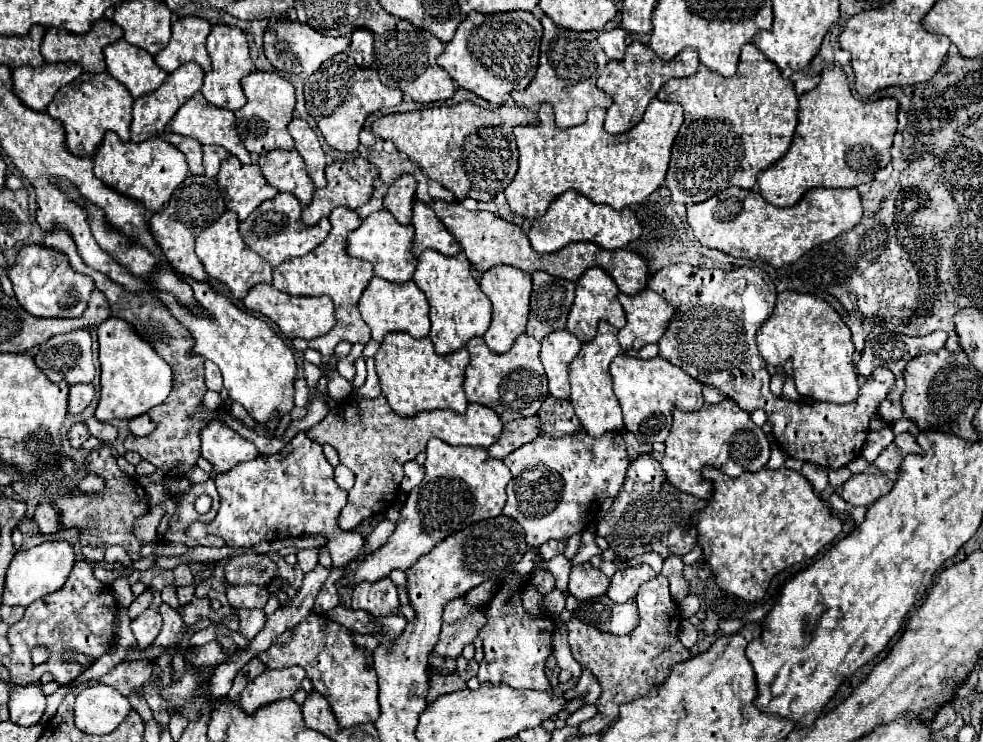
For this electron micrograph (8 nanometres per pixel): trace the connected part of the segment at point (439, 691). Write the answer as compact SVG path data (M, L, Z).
M458 674L452 676L432 676L430 678L430 692L428 692L428 704L434 702L436 698L456 692L456 690L464 690L466 688L466 680L462 680Z

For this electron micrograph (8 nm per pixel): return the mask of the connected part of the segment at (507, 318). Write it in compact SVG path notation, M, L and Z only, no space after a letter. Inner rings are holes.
M494 266L488 272L482 274L480 290L488 296L492 302L492 324L488 332L484 334L486 346L494 354L504 354L512 348L514 340L524 332L528 322L528 306L530 306L530 290L532 290L532 278L526 272L520 272L512 266Z

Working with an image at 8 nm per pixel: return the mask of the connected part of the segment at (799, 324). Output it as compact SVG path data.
M794 290L782 292L772 316L760 326L756 340L760 356L768 364L782 368L788 360L792 362L794 382L800 396L832 404L846 404L858 396L858 374L852 362L854 344L850 340L850 328L822 298Z

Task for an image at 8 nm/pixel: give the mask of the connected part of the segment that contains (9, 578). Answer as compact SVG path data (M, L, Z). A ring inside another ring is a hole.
M52 540L44 542L40 546L34 546L24 552L16 552L8 574L6 574L6 586L4 586L4 604L10 606L30 606L34 600L46 596L48 592L58 592L64 582L70 576L70 570L76 562L74 548L64 540Z

